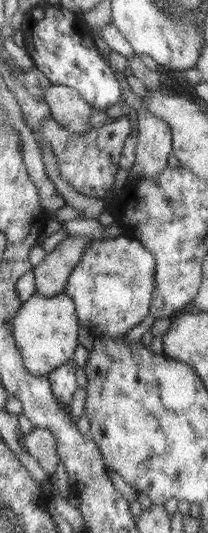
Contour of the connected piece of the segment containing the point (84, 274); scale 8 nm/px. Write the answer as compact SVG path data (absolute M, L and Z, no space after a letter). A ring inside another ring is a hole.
M122 235L92 241L70 276L65 292L77 304L81 325L94 337L122 337L151 315L157 259L138 239Z

